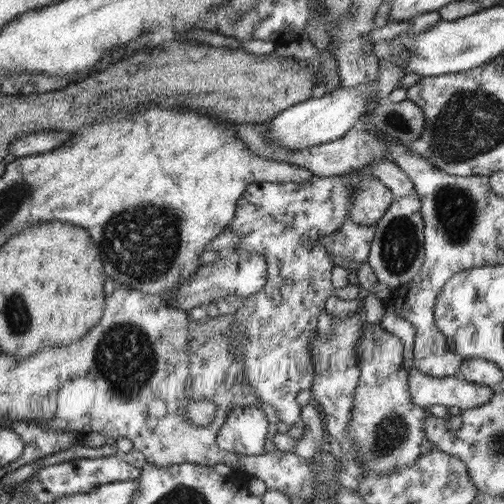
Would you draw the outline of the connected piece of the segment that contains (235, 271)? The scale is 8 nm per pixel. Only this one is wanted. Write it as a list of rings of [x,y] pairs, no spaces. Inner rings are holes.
[[[234,252],[222,257],[222,260],[216,259],[208,265],[198,267],[198,271],[188,279],[180,281],[175,286],[174,293],[170,295],[158,295],[158,298],[165,302],[168,308],[178,308],[189,312],[202,305],[208,305],[212,301],[220,299],[230,299],[234,297],[248,297],[254,295],[264,288],[267,284],[268,264],[264,256],[254,252]]]

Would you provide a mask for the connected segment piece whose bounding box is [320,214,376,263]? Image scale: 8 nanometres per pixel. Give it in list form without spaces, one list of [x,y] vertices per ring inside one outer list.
[[[348,214],[340,227],[340,232],[326,235],[320,243],[328,251],[330,257],[338,262],[351,258],[357,263],[366,263],[375,235],[376,225],[358,224]]]

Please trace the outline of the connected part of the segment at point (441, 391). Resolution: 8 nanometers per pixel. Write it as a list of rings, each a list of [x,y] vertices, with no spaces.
[[[410,370],[410,396],[412,404],[429,410],[430,406],[458,406],[460,410],[482,406],[496,391],[492,387],[473,384],[458,376],[437,378],[427,373]]]

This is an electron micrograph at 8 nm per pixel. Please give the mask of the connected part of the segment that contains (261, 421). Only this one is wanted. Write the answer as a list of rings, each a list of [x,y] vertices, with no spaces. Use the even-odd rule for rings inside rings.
[[[235,406],[218,430],[217,445],[232,454],[256,456],[268,442],[270,423],[258,406]]]

